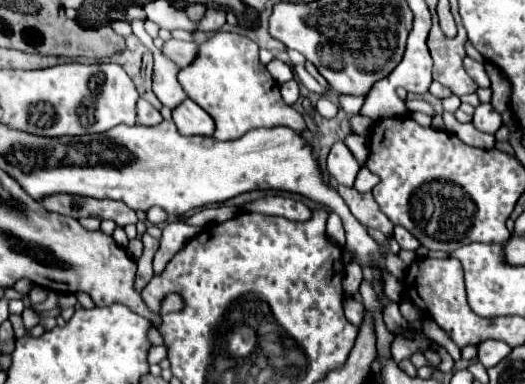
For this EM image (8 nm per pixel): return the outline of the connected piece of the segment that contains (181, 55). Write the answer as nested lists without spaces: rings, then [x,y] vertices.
[[[169,40],[165,42],[165,48],[163,48],[163,54],[175,60],[179,68],[187,68],[197,58],[197,52],[199,52],[199,44],[183,42],[183,40]]]

